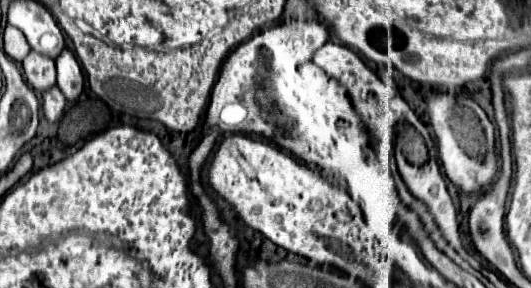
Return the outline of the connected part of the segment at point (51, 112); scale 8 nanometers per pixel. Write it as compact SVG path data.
M57 86L43 94L43 104L41 104L41 108L43 108L43 114L45 114L45 118L47 118L49 124L55 124L55 122L63 116L65 106L67 106L67 100L65 100L65 96L59 92Z

